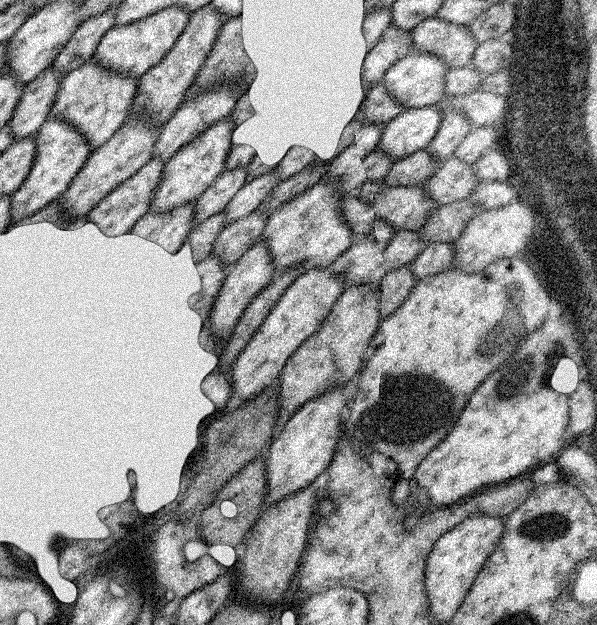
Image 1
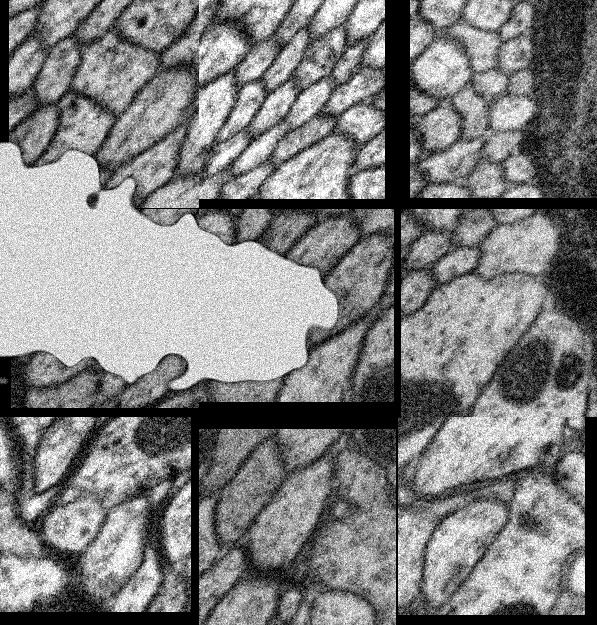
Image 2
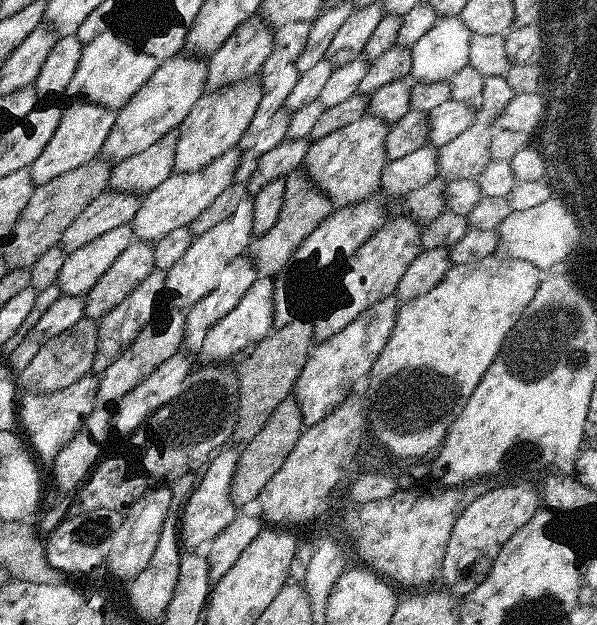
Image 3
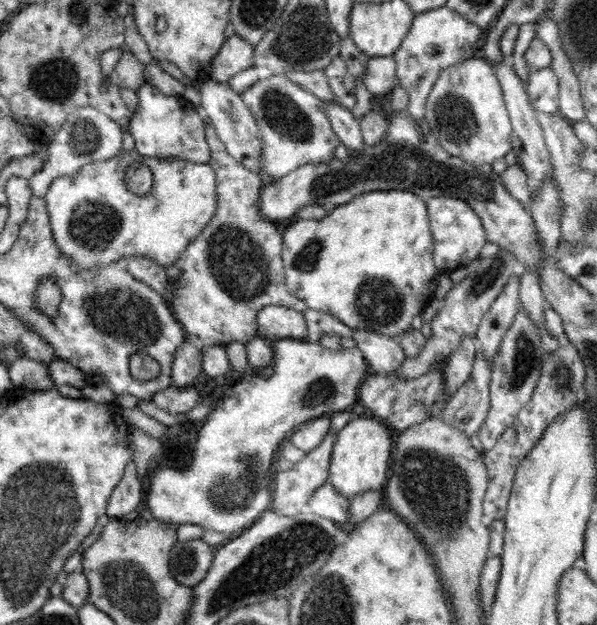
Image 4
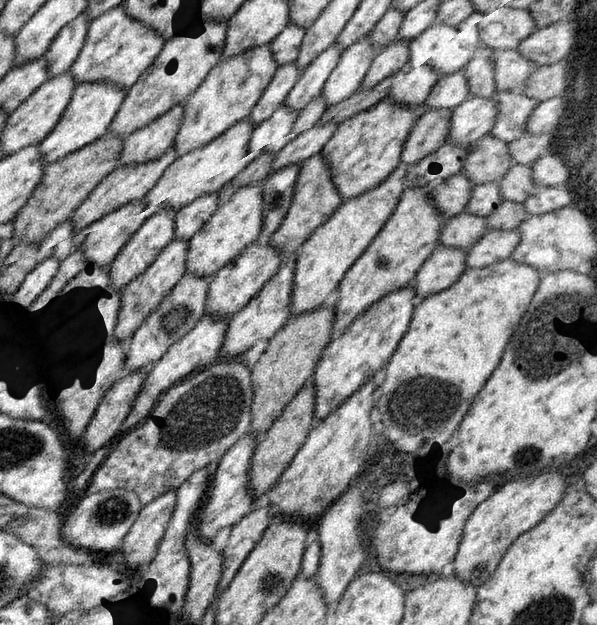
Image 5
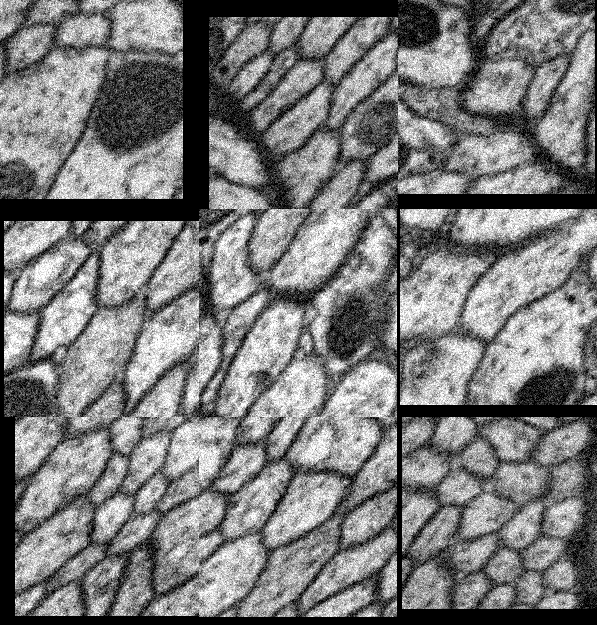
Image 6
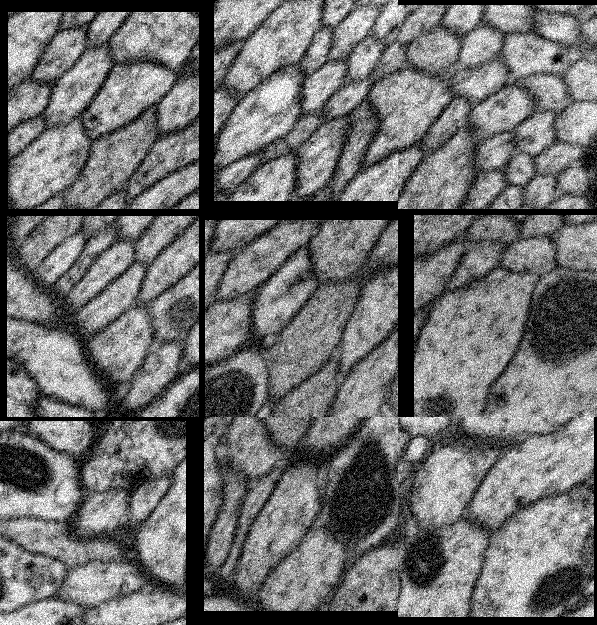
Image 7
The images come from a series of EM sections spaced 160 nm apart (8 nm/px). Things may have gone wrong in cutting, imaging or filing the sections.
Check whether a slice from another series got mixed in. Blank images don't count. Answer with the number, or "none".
4

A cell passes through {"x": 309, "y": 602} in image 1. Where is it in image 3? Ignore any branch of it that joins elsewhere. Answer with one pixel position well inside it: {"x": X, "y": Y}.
{"x": 359, "y": 608}

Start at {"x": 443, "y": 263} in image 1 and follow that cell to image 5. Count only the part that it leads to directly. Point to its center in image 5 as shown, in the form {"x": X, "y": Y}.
{"x": 496, "y": 246}

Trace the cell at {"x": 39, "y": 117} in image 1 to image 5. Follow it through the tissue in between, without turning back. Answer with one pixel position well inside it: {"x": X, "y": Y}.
{"x": 63, "y": 52}

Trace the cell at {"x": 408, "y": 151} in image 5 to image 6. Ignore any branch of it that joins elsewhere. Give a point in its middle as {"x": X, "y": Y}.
{"x": 434, "y": 539}

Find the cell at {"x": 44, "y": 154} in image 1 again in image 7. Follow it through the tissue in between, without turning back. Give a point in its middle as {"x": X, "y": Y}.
{"x": 128, "y": 91}

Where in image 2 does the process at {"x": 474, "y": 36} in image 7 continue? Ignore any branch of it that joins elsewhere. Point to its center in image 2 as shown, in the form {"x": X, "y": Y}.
{"x": 474, "y": 109}

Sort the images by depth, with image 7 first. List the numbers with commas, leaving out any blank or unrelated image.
7, 6, 5, 3, 2, 1

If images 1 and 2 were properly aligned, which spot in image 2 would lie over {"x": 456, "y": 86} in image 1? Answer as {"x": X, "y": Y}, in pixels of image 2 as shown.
{"x": 469, "y": 86}

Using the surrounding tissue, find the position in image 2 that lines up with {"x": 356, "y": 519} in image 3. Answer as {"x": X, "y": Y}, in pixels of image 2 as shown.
{"x": 349, "y": 543}

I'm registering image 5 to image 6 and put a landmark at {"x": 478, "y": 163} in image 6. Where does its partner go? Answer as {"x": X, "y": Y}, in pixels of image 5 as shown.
{"x": 91, "y": 590}

